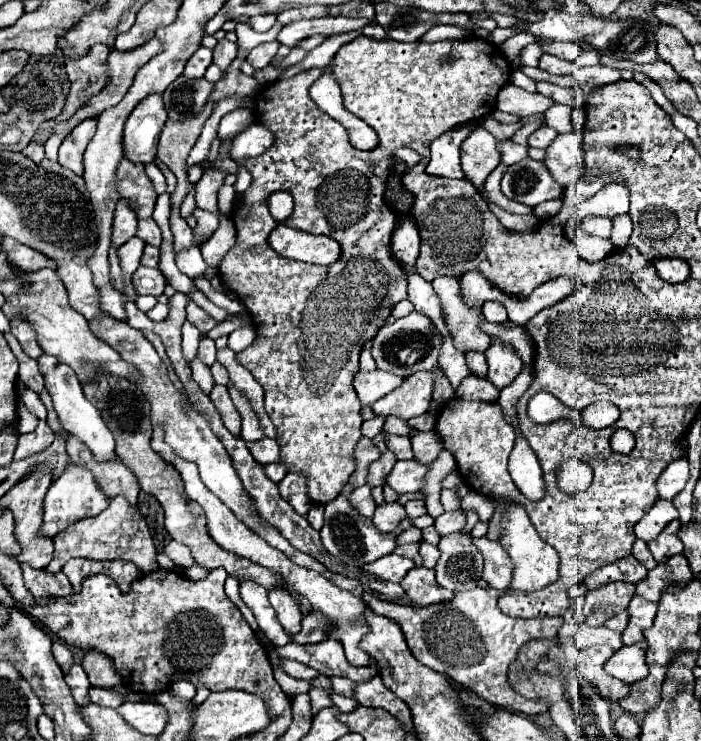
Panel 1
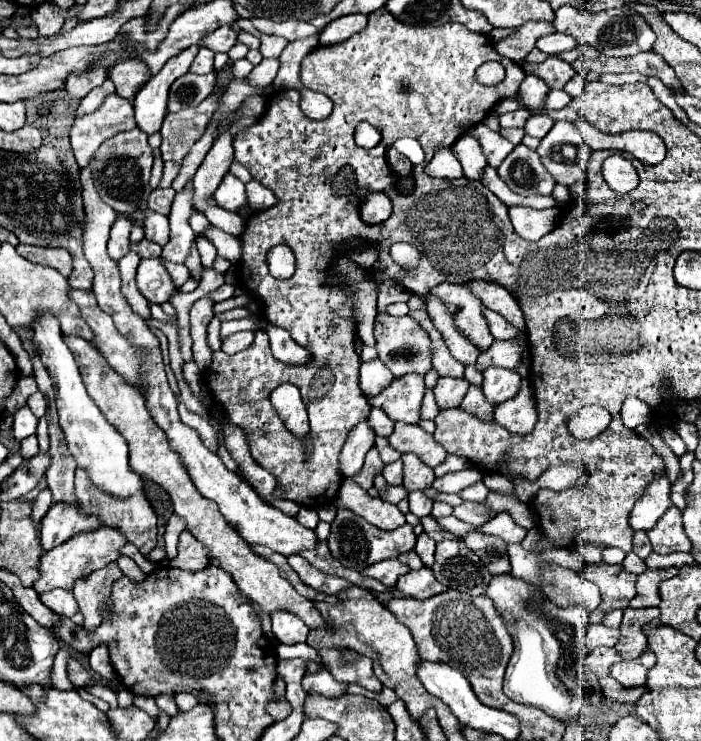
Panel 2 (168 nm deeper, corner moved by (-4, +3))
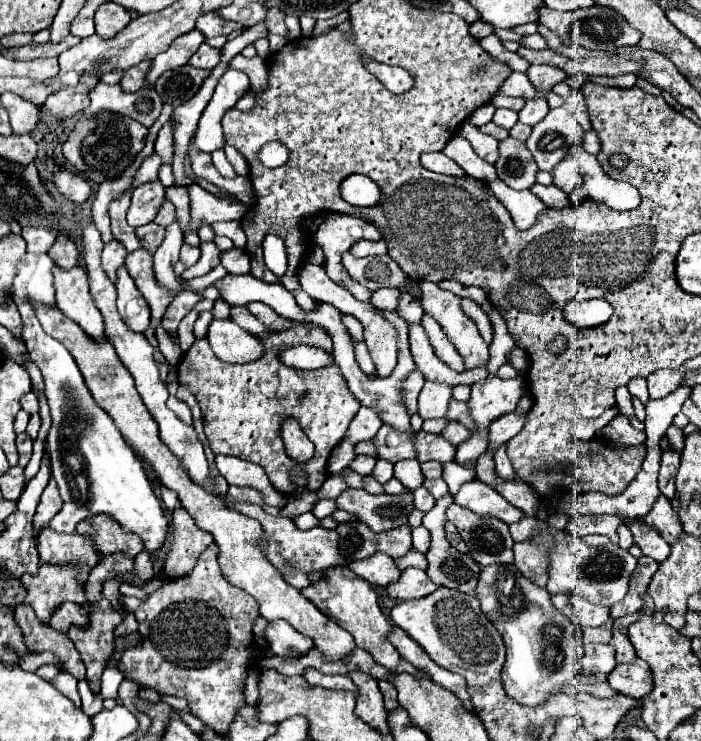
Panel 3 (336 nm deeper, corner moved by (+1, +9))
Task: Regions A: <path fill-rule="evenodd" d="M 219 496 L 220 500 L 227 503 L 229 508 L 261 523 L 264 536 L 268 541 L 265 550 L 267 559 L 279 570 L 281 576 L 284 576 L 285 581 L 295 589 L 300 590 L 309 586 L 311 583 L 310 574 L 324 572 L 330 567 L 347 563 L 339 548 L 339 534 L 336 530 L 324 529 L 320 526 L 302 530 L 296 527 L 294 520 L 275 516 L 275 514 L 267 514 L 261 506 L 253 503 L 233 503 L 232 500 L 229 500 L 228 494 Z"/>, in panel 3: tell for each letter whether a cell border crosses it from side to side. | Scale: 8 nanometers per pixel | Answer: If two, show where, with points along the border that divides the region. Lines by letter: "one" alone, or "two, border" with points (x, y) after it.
A: one

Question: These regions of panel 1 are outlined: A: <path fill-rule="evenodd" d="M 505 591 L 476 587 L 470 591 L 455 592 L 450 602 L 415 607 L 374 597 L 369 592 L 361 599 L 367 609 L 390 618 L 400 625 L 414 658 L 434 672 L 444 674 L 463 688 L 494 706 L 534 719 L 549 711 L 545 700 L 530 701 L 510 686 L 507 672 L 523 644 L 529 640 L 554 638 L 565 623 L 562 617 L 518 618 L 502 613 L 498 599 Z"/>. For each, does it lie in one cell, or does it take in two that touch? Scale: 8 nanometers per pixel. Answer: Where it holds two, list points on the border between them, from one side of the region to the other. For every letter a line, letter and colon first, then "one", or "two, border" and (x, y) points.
A: one

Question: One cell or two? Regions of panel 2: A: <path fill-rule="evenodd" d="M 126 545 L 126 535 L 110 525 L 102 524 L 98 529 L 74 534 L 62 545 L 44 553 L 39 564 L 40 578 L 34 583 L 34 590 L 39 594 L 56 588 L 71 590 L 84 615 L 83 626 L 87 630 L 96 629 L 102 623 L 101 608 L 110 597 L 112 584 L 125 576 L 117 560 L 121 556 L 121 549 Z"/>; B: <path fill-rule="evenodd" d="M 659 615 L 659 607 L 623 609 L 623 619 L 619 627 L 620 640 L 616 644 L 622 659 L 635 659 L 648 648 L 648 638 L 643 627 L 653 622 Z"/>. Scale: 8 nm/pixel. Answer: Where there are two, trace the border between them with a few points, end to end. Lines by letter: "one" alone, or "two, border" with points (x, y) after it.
A: two, border (116, 561), (111, 560), (100, 568), (79, 577), (73, 583), (71, 589)
B: one

